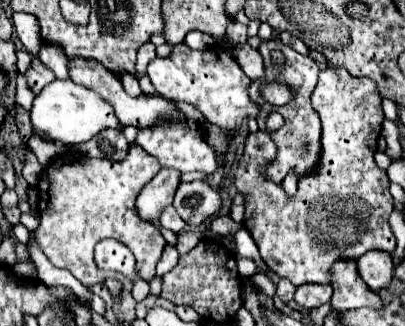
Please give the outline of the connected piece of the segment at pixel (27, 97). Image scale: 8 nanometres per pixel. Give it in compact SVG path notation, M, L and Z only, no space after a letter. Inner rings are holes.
M19 74L17 76L17 104L21 104L25 110L29 110L31 104L33 104L33 98L35 98L35 94L29 88L27 78L23 74Z

